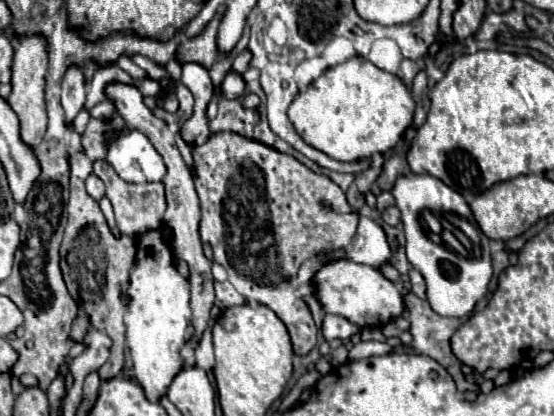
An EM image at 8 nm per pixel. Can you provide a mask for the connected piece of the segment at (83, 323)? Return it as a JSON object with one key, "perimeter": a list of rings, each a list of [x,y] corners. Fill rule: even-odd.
{"perimeter":[[[80,313],[80,315],[76,317],[76,321],[74,321],[74,325],[72,325],[70,337],[72,337],[74,341],[82,341],[84,335],[86,335],[86,329],[88,329],[88,317],[86,317],[86,313]]]}

